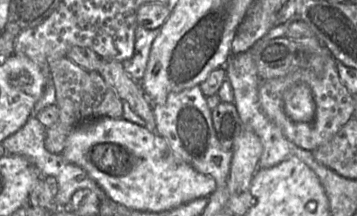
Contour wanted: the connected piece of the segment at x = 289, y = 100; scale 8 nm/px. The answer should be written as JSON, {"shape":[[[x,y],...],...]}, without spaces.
{"shape":[[[297,84],[283,94],[284,111],[295,122],[309,122],[314,118],[316,105],[310,87]]]}

